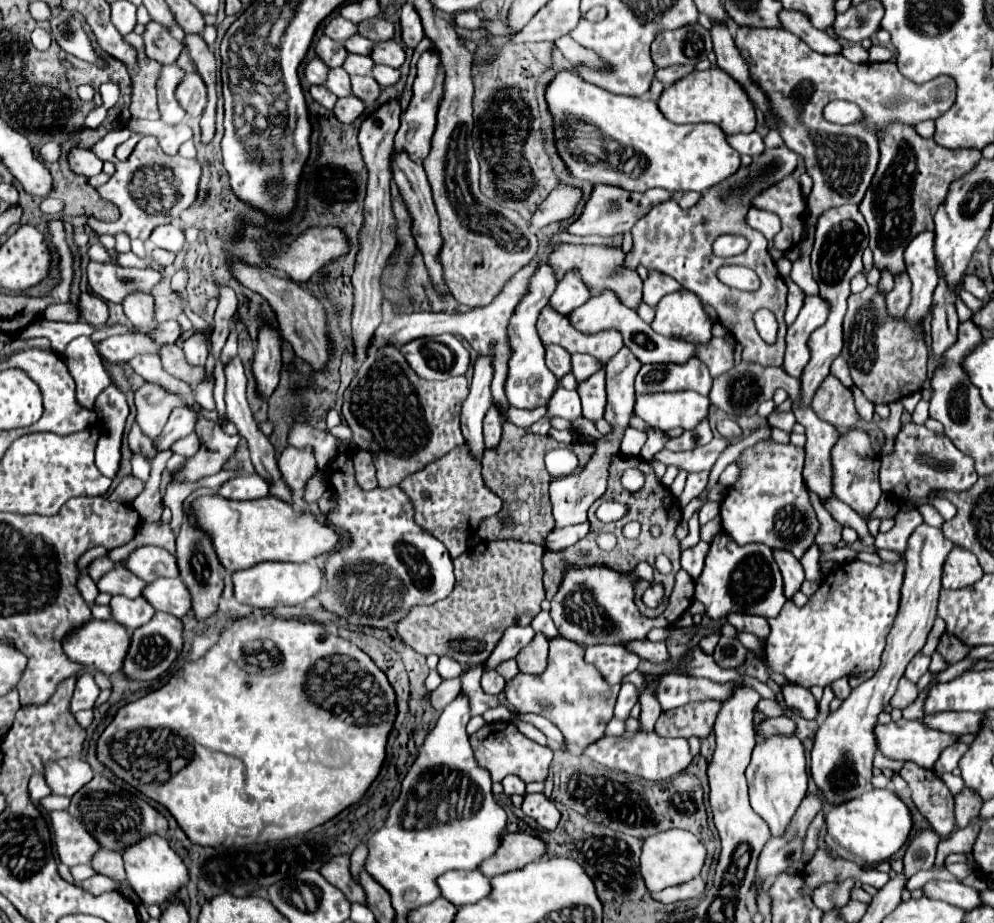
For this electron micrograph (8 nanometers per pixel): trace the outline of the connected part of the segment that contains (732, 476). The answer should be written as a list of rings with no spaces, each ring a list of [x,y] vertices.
[[[732,462],[722,474],[720,474],[720,482],[722,484],[734,484],[740,478],[740,466],[736,462]]]

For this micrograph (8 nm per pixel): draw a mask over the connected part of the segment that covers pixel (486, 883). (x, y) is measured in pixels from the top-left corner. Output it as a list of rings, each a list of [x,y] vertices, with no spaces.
[[[450,870],[438,878],[438,886],[442,890],[442,896],[454,906],[466,906],[474,904],[486,894],[490,894],[490,878],[486,878],[480,870],[466,872],[466,870]]]

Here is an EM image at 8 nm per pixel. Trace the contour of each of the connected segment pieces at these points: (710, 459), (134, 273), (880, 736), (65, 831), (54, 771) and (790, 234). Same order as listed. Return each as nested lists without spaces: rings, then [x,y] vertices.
[[[714,438],[706,446],[698,446],[686,452],[672,452],[672,450],[660,450],[654,454],[656,460],[668,464],[668,466],[678,466],[684,468],[686,472],[702,472],[702,470],[712,470],[714,462],[718,456],[730,446],[726,438]]]
[[[116,262],[112,264],[88,264],[90,288],[108,302],[122,304],[126,296],[134,292],[152,294],[152,288],[162,280],[156,268],[124,268]]]
[[[904,720],[874,726],[878,752],[892,760],[916,762],[918,766],[934,766],[940,752],[954,744],[958,736],[938,734],[936,730],[926,730],[918,720]]]
[[[54,810],[48,814],[54,830],[54,844],[60,860],[66,866],[88,864],[94,852],[100,848],[86,830],[82,830],[80,822],[74,822],[66,810]]]
[[[60,758],[44,764],[44,778],[52,794],[74,796],[90,778],[94,776],[92,768],[80,758]]]
[[[794,176],[784,178],[770,190],[764,190],[754,198],[754,208],[770,210],[780,216],[782,230],[774,238],[776,250],[790,250],[802,240],[804,232],[804,214],[806,214],[806,202],[800,188],[800,182]]]

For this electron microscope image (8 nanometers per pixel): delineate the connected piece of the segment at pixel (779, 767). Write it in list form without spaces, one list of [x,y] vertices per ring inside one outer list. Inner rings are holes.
[[[774,734],[764,742],[758,742],[752,752],[750,766],[746,768],[746,778],[750,790],[750,804],[754,812],[768,822],[772,834],[782,834],[786,824],[790,824],[790,818],[794,816],[802,798],[806,796],[808,788],[802,742],[796,736],[786,736],[786,734]]]

